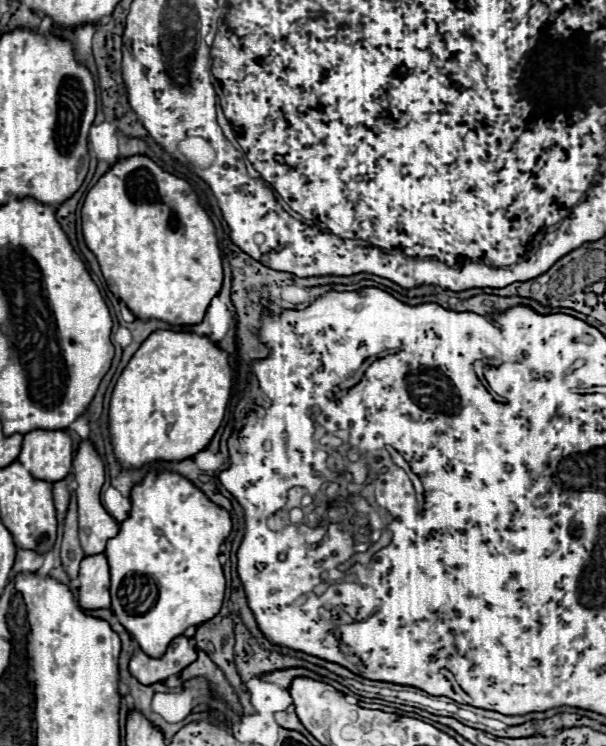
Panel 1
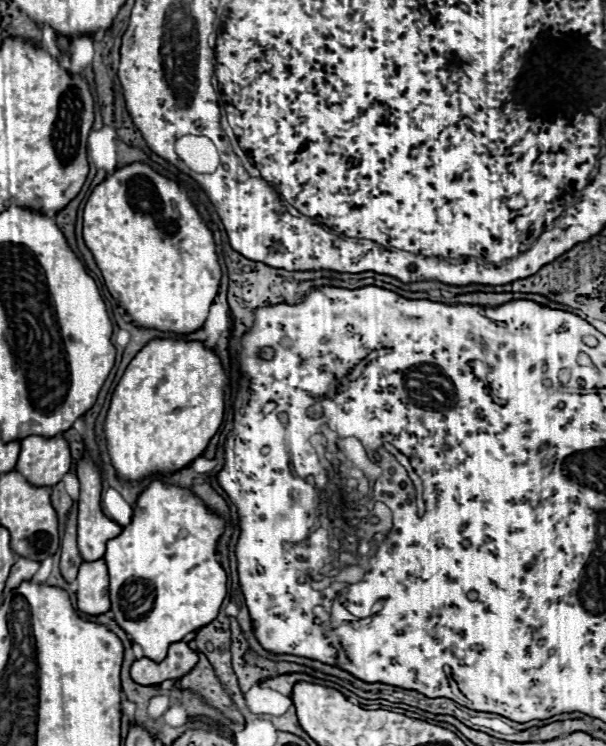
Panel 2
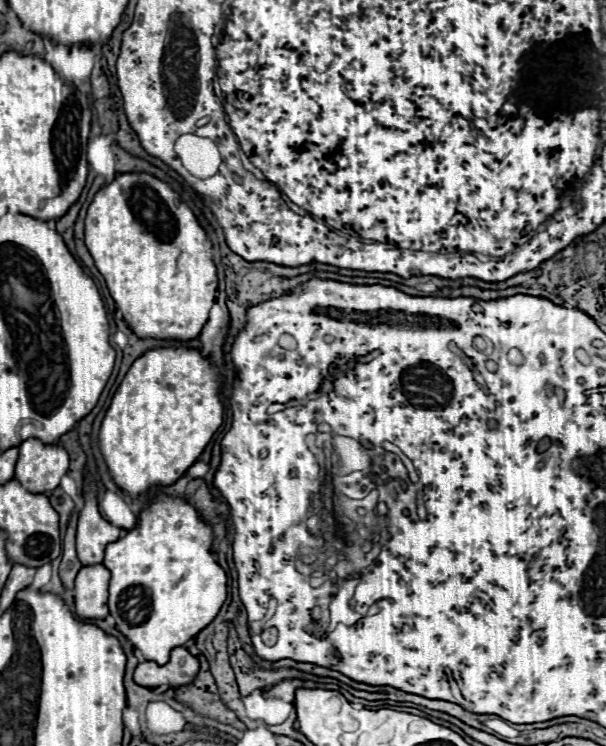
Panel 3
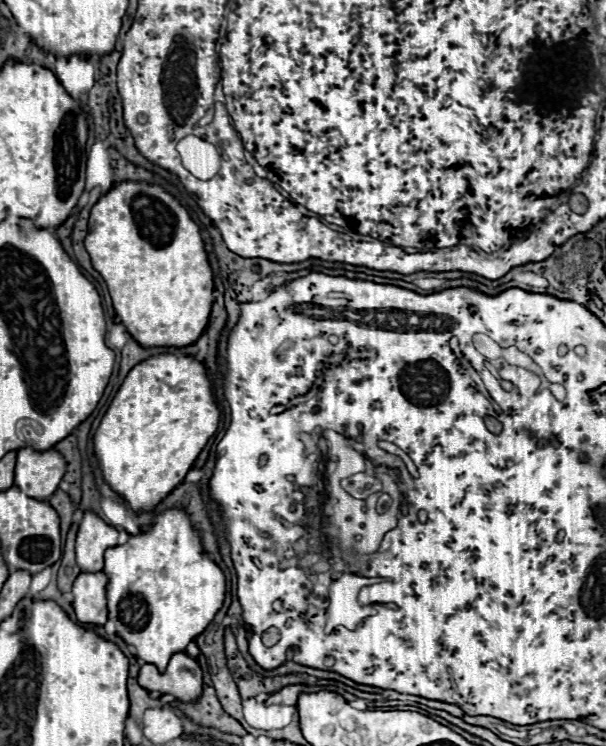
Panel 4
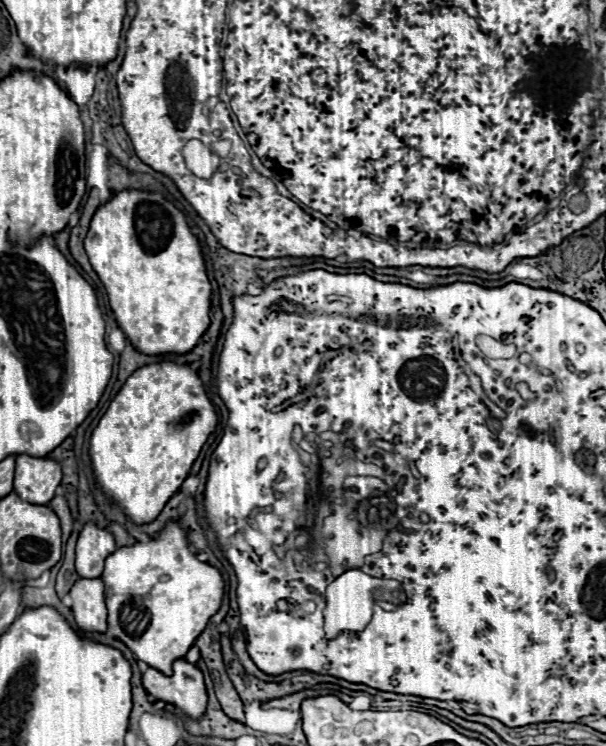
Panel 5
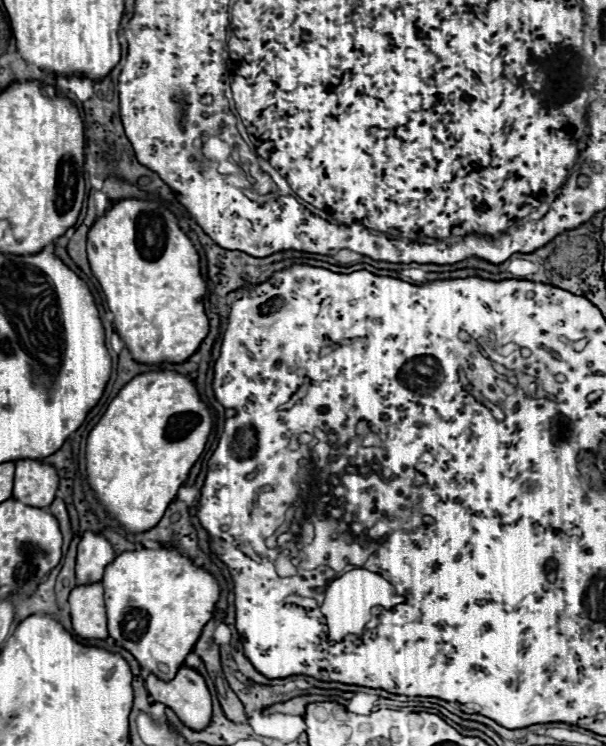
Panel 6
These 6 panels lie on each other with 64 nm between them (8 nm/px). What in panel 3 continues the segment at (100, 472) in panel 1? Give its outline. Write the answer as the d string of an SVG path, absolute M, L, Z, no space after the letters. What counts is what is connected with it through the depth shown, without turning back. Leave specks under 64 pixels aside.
M84 480L84 508L78 518L76 550L84 566L96 566L104 560L104 548L120 538L120 528L106 522L98 512L96 486Z

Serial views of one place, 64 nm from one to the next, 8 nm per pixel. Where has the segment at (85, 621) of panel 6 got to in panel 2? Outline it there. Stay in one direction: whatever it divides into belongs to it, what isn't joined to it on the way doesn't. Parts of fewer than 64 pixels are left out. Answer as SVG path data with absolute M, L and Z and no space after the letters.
M104 560L82 562L78 572L78 610L90 616L98 616L110 610L108 598L108 570Z

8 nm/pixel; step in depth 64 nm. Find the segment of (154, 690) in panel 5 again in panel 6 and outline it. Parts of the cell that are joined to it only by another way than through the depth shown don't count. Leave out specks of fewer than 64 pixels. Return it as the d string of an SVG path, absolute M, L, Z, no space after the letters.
M180 668L176 678L162 682L154 674L146 678L146 686L154 702L176 712L176 716L192 730L204 730L212 722L212 700L204 678L192 668Z

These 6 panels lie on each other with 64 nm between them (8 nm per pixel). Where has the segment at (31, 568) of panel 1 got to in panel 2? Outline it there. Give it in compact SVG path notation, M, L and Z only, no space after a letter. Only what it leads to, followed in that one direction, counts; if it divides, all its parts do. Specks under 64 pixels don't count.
M18 558L16 564L12 566L10 578L6 580L6 594L10 594L14 588L18 588L24 580L30 580L38 568L40 568L38 562L32 562L28 558Z

